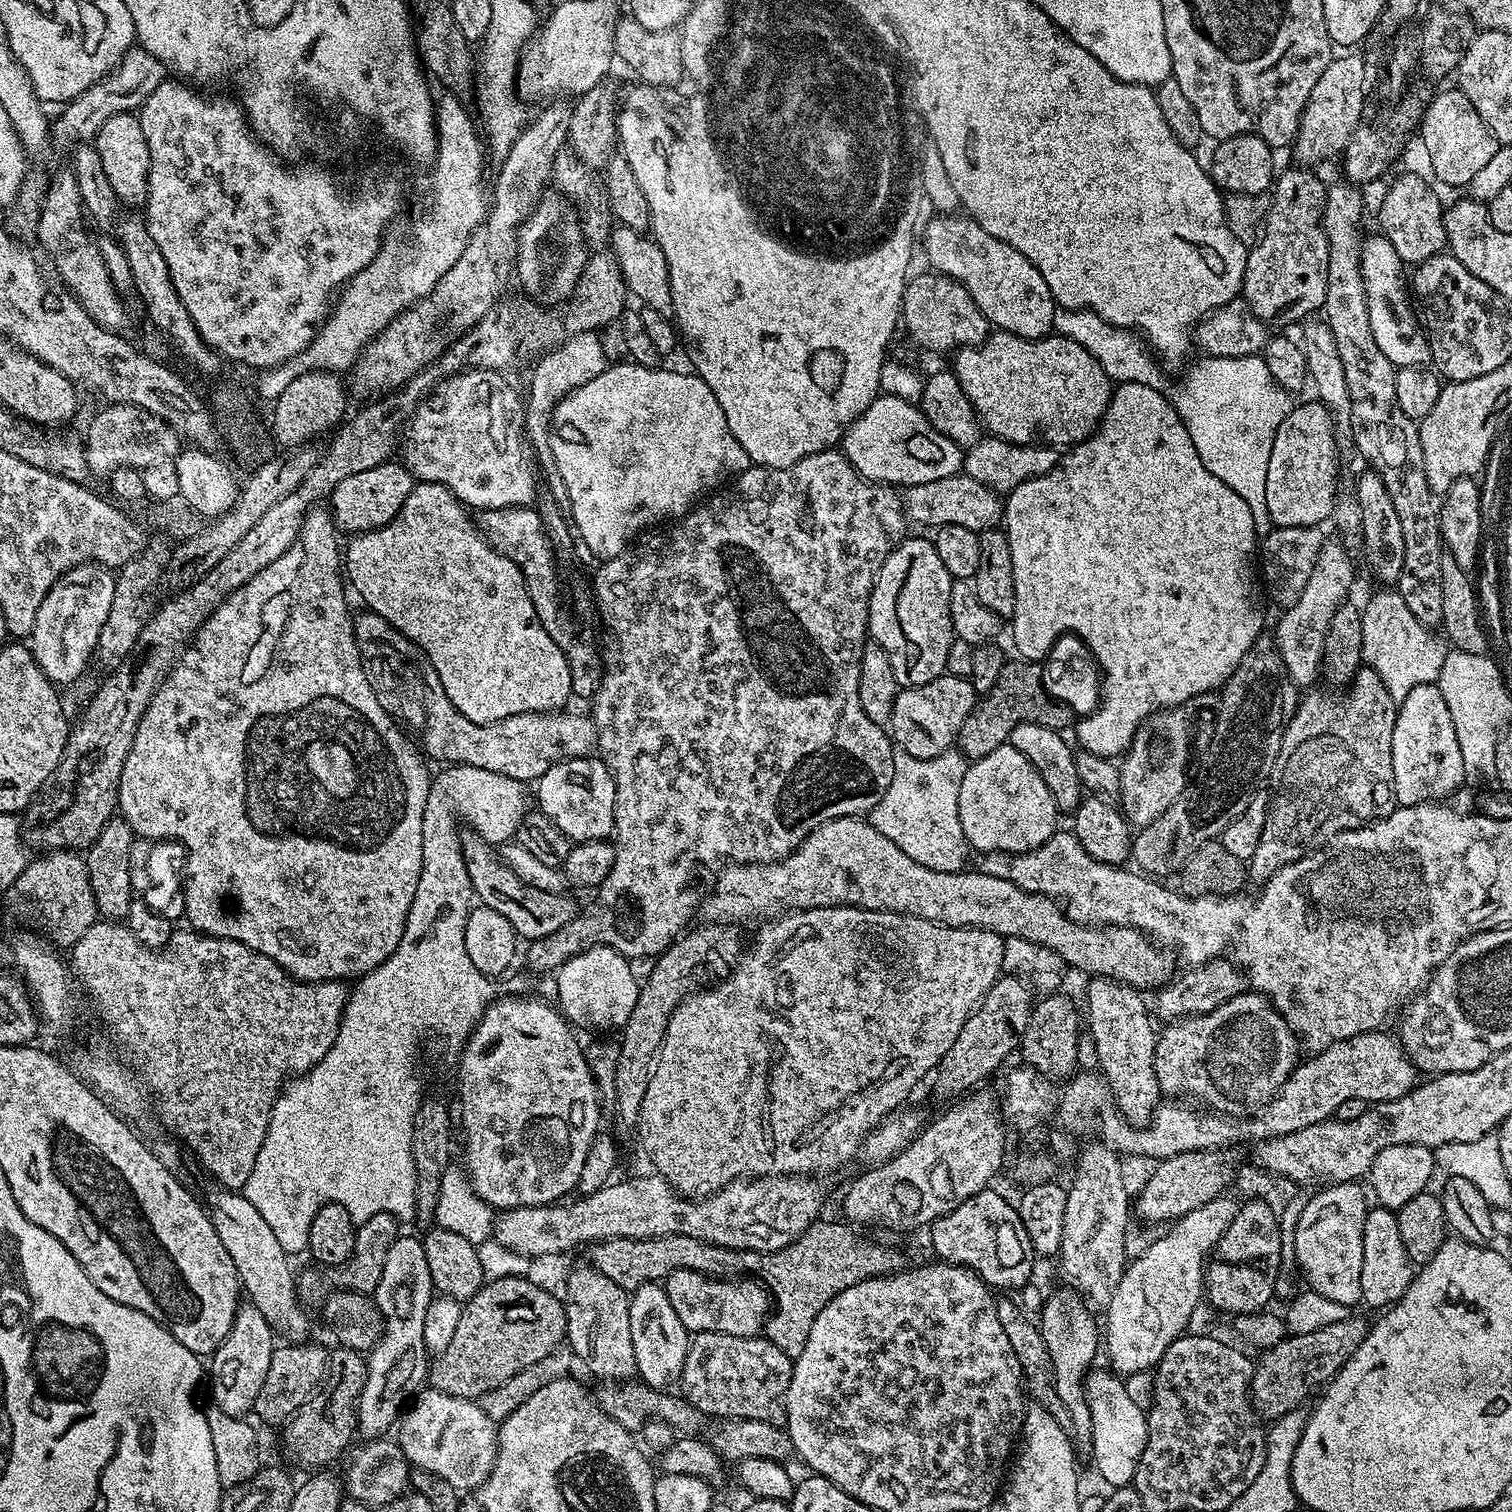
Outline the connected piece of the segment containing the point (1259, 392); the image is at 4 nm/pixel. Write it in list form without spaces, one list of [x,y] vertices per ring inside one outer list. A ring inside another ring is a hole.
[[[1205,355],[1200,359],[1204,360],[1193,359],[1187,365],[1188,373],[1181,378],[1180,385],[1170,392],[1170,399],[1186,425],[1186,434],[1190,434],[1194,450],[1198,450],[1198,458],[1202,458],[1202,466],[1206,466],[1206,470],[1210,470],[1218,482],[1226,482],[1226,486],[1230,486],[1230,490],[1234,490],[1234,494],[1246,502],[1254,518],[1257,537],[1263,538],[1274,527],[1270,510],[1266,510],[1266,470],[1270,467],[1270,449],[1274,446],[1274,434],[1278,434],[1278,426],[1282,426],[1282,418],[1286,418],[1286,414],[1294,407],[1293,401],[1288,401],[1291,400],[1290,393],[1274,382],[1263,355],[1242,358]]]

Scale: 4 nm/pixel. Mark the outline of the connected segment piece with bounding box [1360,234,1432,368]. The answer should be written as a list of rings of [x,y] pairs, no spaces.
[[[1382,234],[1375,235],[1369,235],[1360,245],[1360,269],[1366,286],[1366,302],[1370,310],[1370,330],[1374,330],[1374,342],[1378,342],[1378,350],[1382,350],[1382,354],[1386,354],[1386,358],[1390,358],[1390,362],[1395,364],[1397,368],[1425,367],[1431,361],[1432,355],[1430,354],[1428,337],[1424,335],[1421,321],[1410,303],[1408,289],[1410,280],[1406,272],[1404,276],[1406,265],[1404,261],[1398,258],[1394,246],[1390,246],[1390,242],[1385,236]]]

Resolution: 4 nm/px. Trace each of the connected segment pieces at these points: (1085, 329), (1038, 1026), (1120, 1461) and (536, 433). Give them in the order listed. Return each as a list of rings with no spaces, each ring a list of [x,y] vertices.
[[[1060,308],[1054,314],[1054,322],[1052,323],[1055,335],[1065,336],[1074,342],[1078,342],[1078,346],[1082,346],[1082,350],[1086,350],[1098,362],[1098,366],[1102,366],[1102,370],[1106,370],[1109,380],[1116,384],[1129,384],[1130,382],[1138,382],[1139,384],[1149,384],[1151,388],[1160,388],[1160,370],[1156,366],[1158,360],[1150,351],[1149,345],[1135,331],[1126,328],[1115,328],[1112,324],[1107,324],[1098,313],[1091,310],[1073,310],[1070,308]]]
[[[1044,994],[1032,1005],[1030,1022],[1026,1022],[1026,1034],[1022,1034],[1018,1056],[1023,1063],[1035,1072],[1041,1072],[1046,1079],[1053,1082],[1063,1082],[1076,1075],[1078,1065],[1076,1059],[1080,1056],[1080,1032],[1082,1036],[1082,1016],[1076,1013],[1076,1004],[1065,994]]]
[[[1111,1370],[1105,1372],[1089,1371],[1084,1382],[1084,1399],[1090,1406],[1092,1419],[1092,1451],[1090,1459],[1096,1463],[1096,1472],[1112,1484],[1113,1489],[1132,1484],[1138,1470],[1138,1458],[1148,1437],[1148,1418],[1145,1409],[1134,1406],[1134,1401],[1126,1394],[1123,1379]]]
[[[580,331],[576,335],[567,337],[535,361],[528,396],[526,392],[524,430],[525,439],[539,461],[540,459],[545,462],[551,461],[553,456],[550,438],[552,437],[552,412],[557,402],[568,392],[596,378],[607,366],[608,359],[601,335],[597,331]]]

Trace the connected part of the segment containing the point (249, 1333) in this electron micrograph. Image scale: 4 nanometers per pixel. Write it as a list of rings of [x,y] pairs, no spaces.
[[[250,1302],[241,1303],[236,1310],[236,1317],[226,1334],[226,1338],[212,1353],[212,1401],[211,1403],[222,1414],[247,1417],[256,1407],[258,1390],[262,1390],[262,1382],[266,1378],[266,1370],[270,1370],[270,1358],[274,1347],[272,1328],[262,1318],[262,1314]]]

